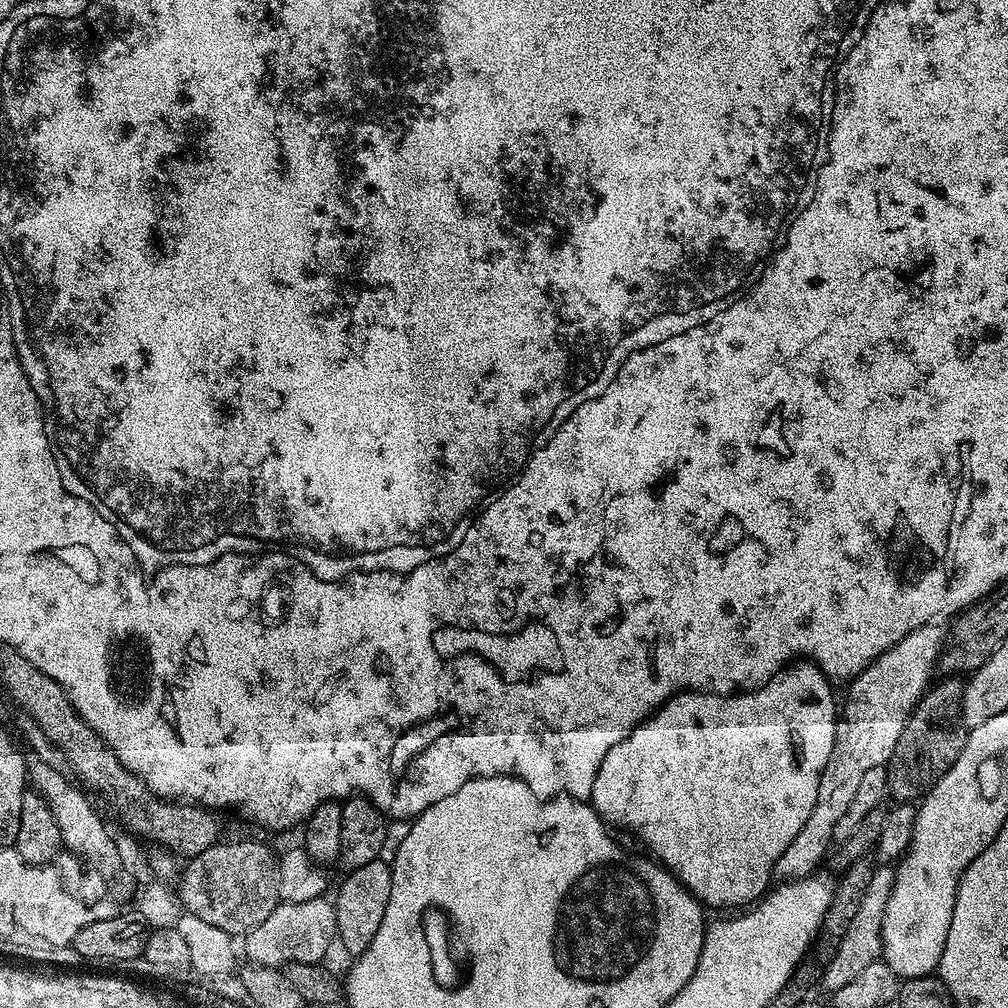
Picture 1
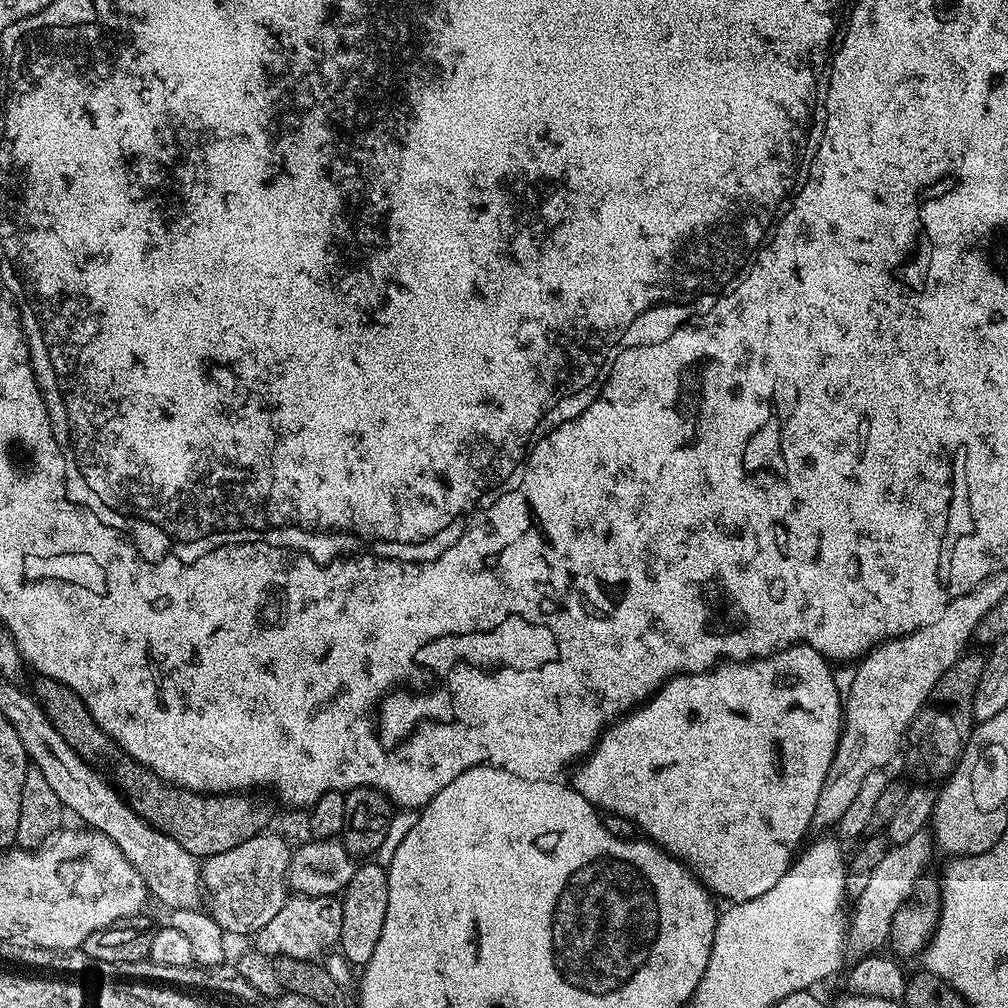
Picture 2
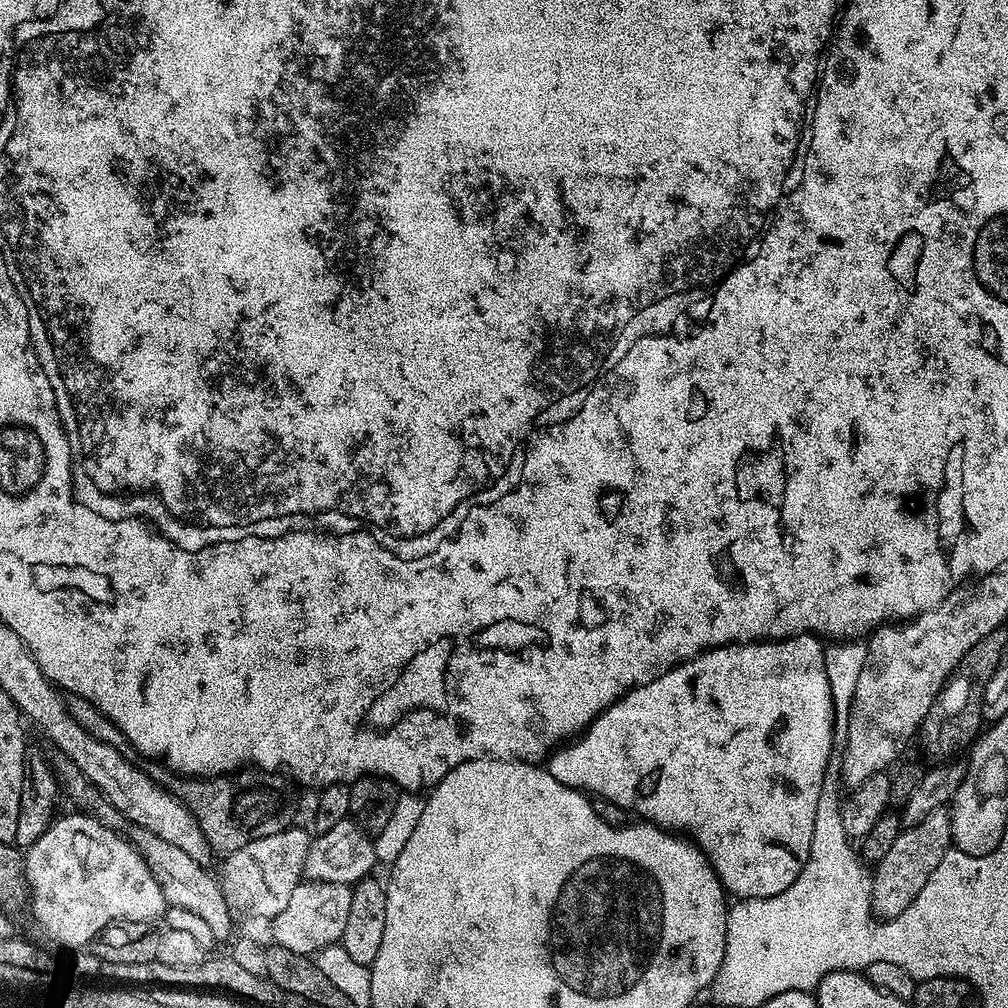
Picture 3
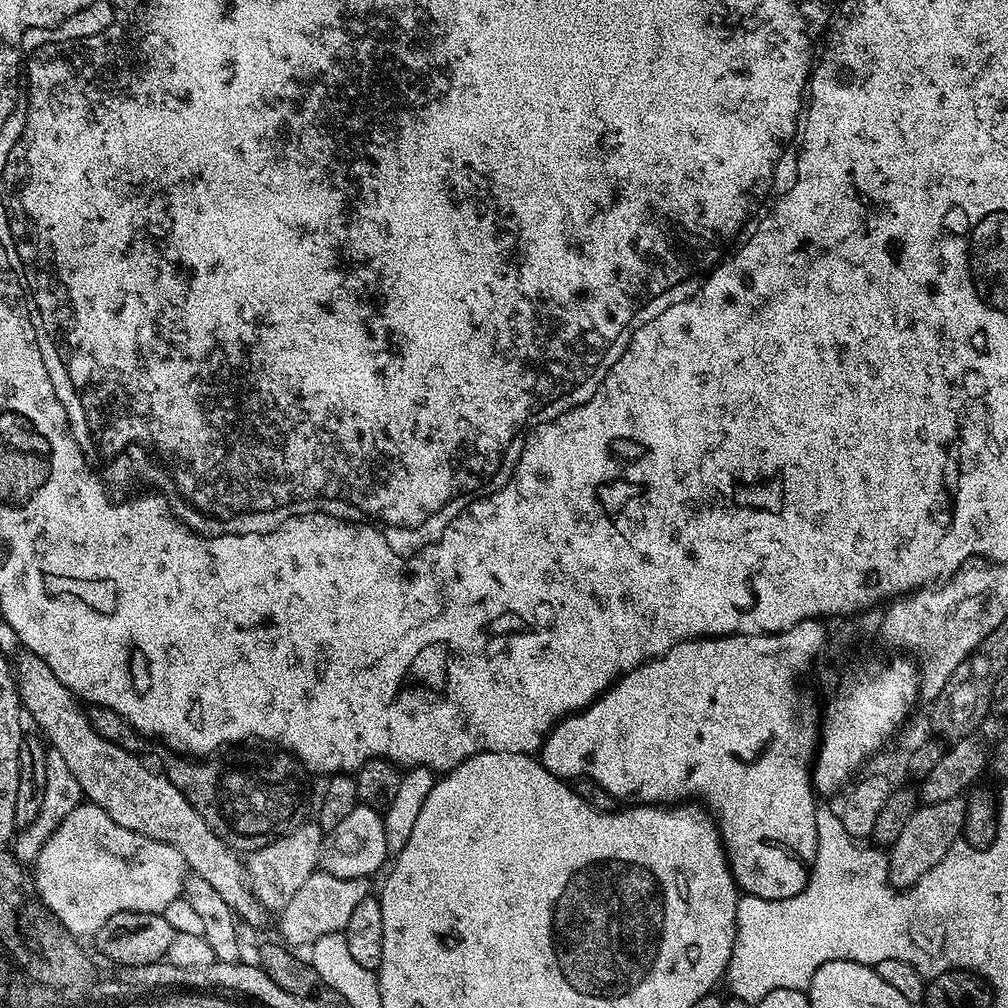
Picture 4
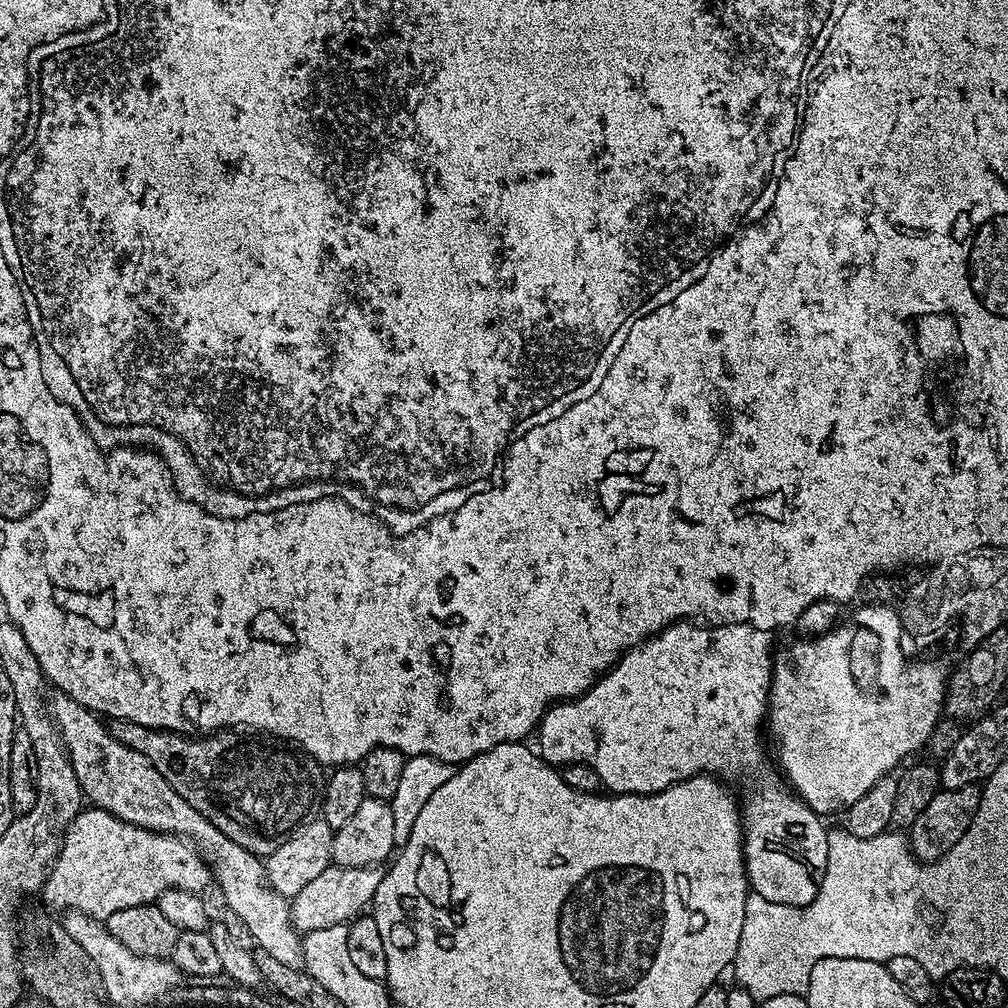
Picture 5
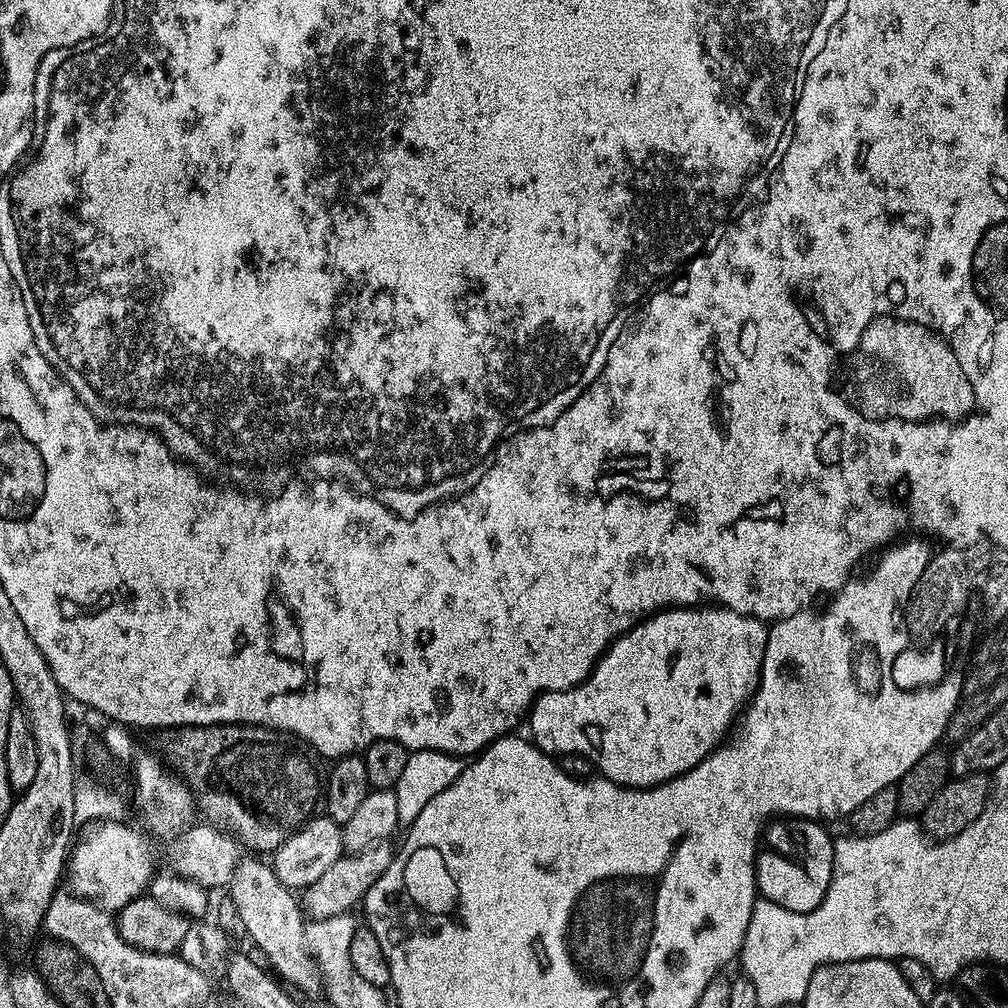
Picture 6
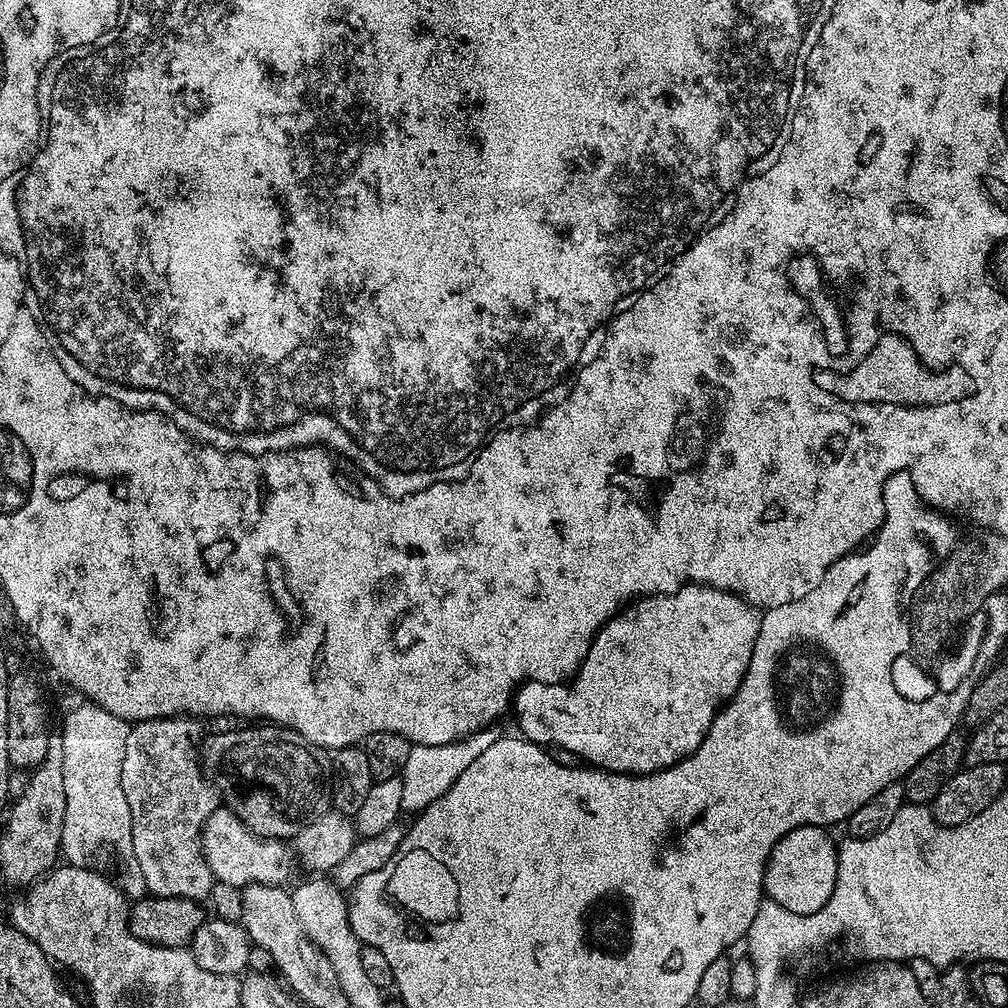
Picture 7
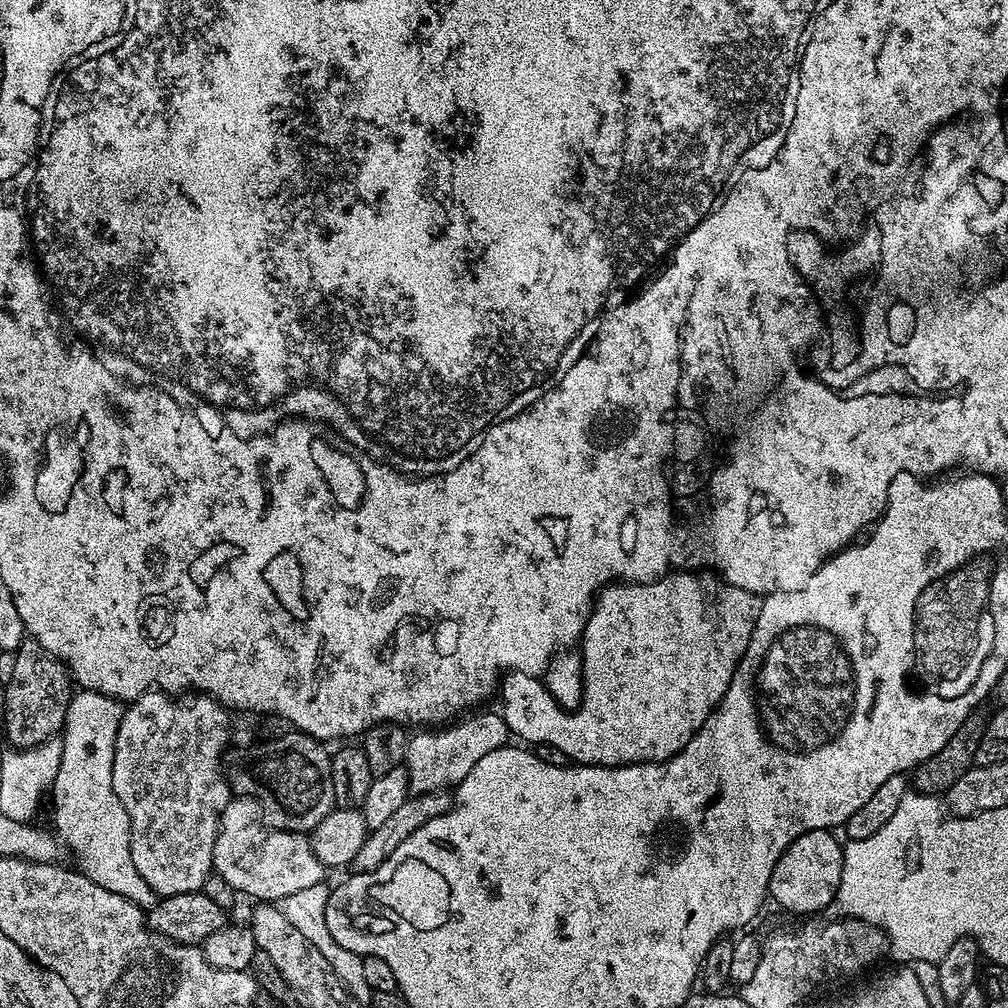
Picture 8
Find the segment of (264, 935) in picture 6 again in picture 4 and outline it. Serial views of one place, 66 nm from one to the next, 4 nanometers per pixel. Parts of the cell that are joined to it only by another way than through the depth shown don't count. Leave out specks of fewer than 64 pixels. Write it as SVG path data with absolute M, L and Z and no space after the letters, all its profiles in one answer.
M27 650L17 651L14 675L23 711L32 715L41 734L49 740L47 743L50 747L62 754L66 766L70 766L70 774L78 778L81 793L91 803L106 810L106 814L110 814L118 826L126 826L126 830L134 830L146 838L174 846L174 850L182 854L185 865L191 871L193 868L192 872L197 877L214 886L219 897L241 921L252 924L256 929L263 929L270 912L260 905L252 893L241 853L210 830L206 818L202 818L202 814L198 814L198 810L186 802L175 786L170 786L160 771L149 768L141 757L122 750L122 746L106 742L106 738L102 738L102 734L98 734L98 730L94 730L89 722L81 701L73 696L69 688L62 686L58 678L54 678L54 670L46 666L42 658Z

